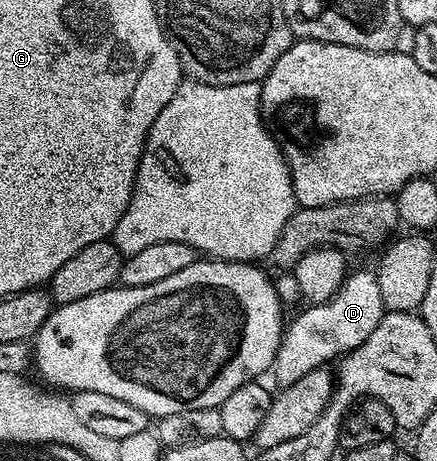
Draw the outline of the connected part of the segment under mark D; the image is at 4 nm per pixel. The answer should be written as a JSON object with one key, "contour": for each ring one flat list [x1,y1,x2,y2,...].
{"contour":[[371,270,352,271,337,290,337,294,333,294,333,298,304,309,304,312,296,314,292,324,290,321,286,325,283,341,279,343,275,355,273,373,275,372,276,378,280,380,278,383,283,386,305,378,309,370,330,365,361,346,361,342,365,342,365,338,369,338,369,334,377,330,377,322,381,322,385,311,381,302,381,286,377,284,375,272]]}

